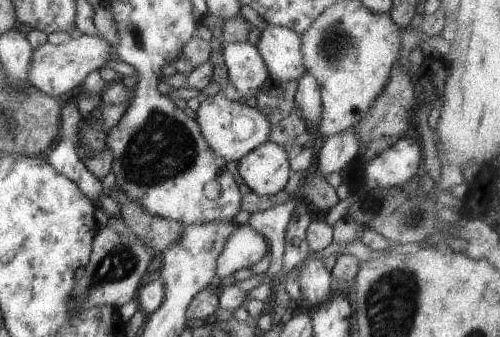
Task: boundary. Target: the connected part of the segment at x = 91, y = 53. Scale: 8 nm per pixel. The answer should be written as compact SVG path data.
M87 35L70 39L60 45L45 42L41 46L32 49L26 78L37 90L49 97L67 97L78 89L83 78L91 70L99 70L101 64L109 59L109 45L103 38L98 39Z

